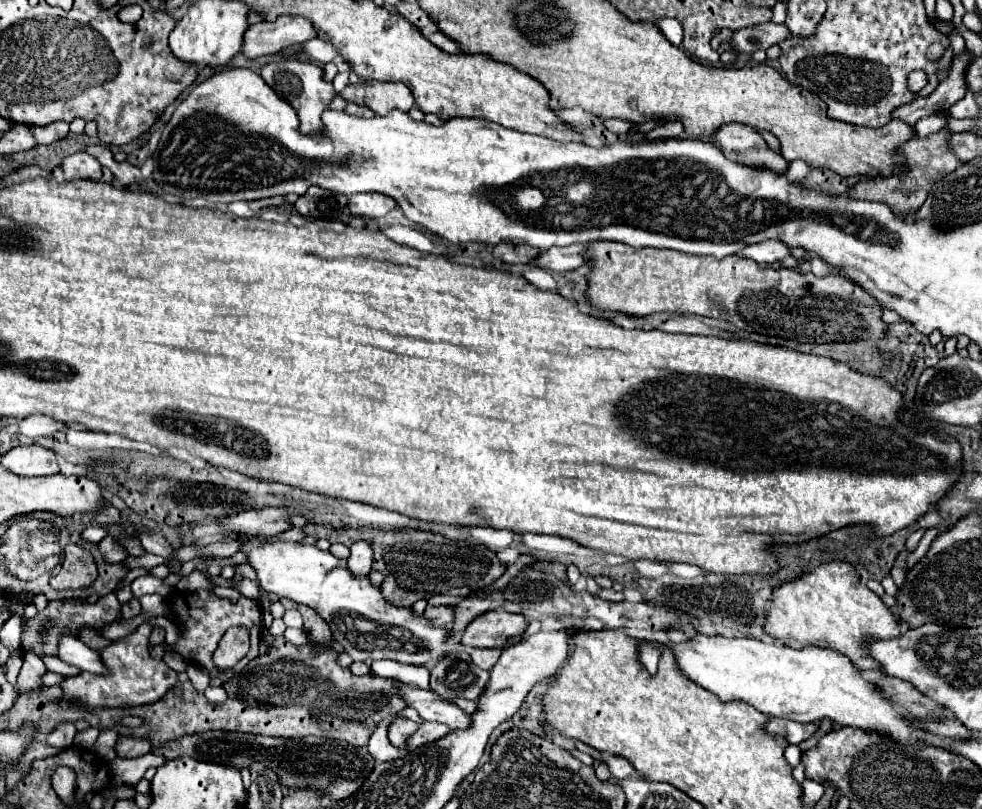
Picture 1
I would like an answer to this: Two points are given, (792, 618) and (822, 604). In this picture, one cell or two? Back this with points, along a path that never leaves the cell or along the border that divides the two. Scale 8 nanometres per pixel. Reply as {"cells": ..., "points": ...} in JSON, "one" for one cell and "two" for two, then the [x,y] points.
{"cells":"one","points":[[805,607]]}

